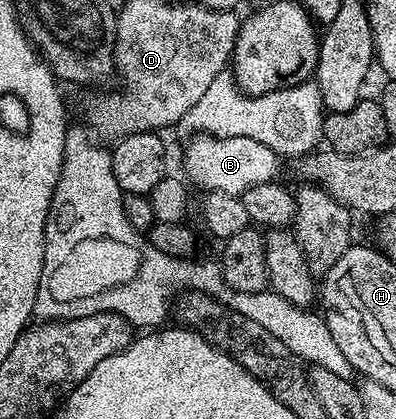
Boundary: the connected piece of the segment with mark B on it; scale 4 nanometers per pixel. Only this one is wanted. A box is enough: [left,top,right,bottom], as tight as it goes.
[185,133,279,195]

